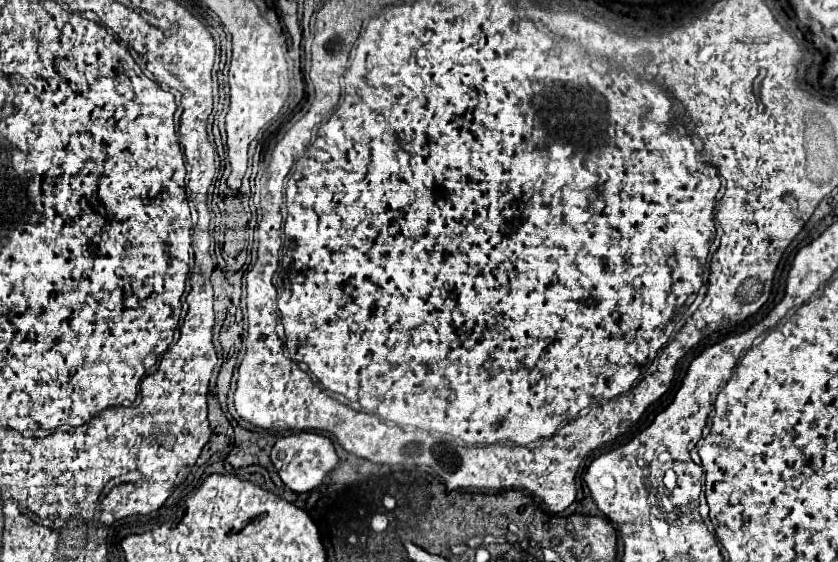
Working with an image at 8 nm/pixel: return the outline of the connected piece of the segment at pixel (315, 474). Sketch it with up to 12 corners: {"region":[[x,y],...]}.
{"region":[[281,437],[271,463],[291,491],[319,487],[339,457],[327,437]]}

